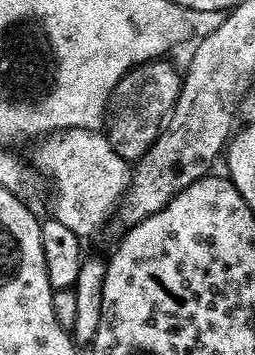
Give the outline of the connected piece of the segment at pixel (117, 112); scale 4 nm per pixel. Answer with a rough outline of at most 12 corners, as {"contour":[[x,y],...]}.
{"contour":[[134,66],[110,93],[104,132],[127,163],[148,151],[181,74]]}

